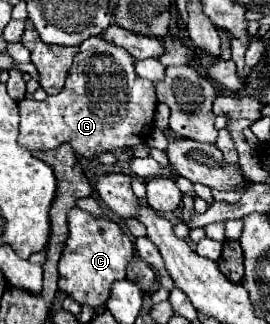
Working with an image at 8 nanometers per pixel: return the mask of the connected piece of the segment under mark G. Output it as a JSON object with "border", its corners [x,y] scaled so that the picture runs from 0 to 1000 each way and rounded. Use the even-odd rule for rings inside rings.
{"border":[[[374,111],[322,117],[278,173],[270,210],[248,235],[233,278],[204,296],[174,296],[174,309],[137,315],[93,302],[70,321],[78,377],[70,377],[70,444],[93,463],[204,463],[233,444],[256,444],[293,488],[352,494],[381,469],[411,469],[419,457],[493,457],[507,444],[537,444],[544,420],[567,401],[567,352],[574,352],[574,272],[552,247],[530,247],[500,228],[493,173],[441,142],[389,130]]]}

